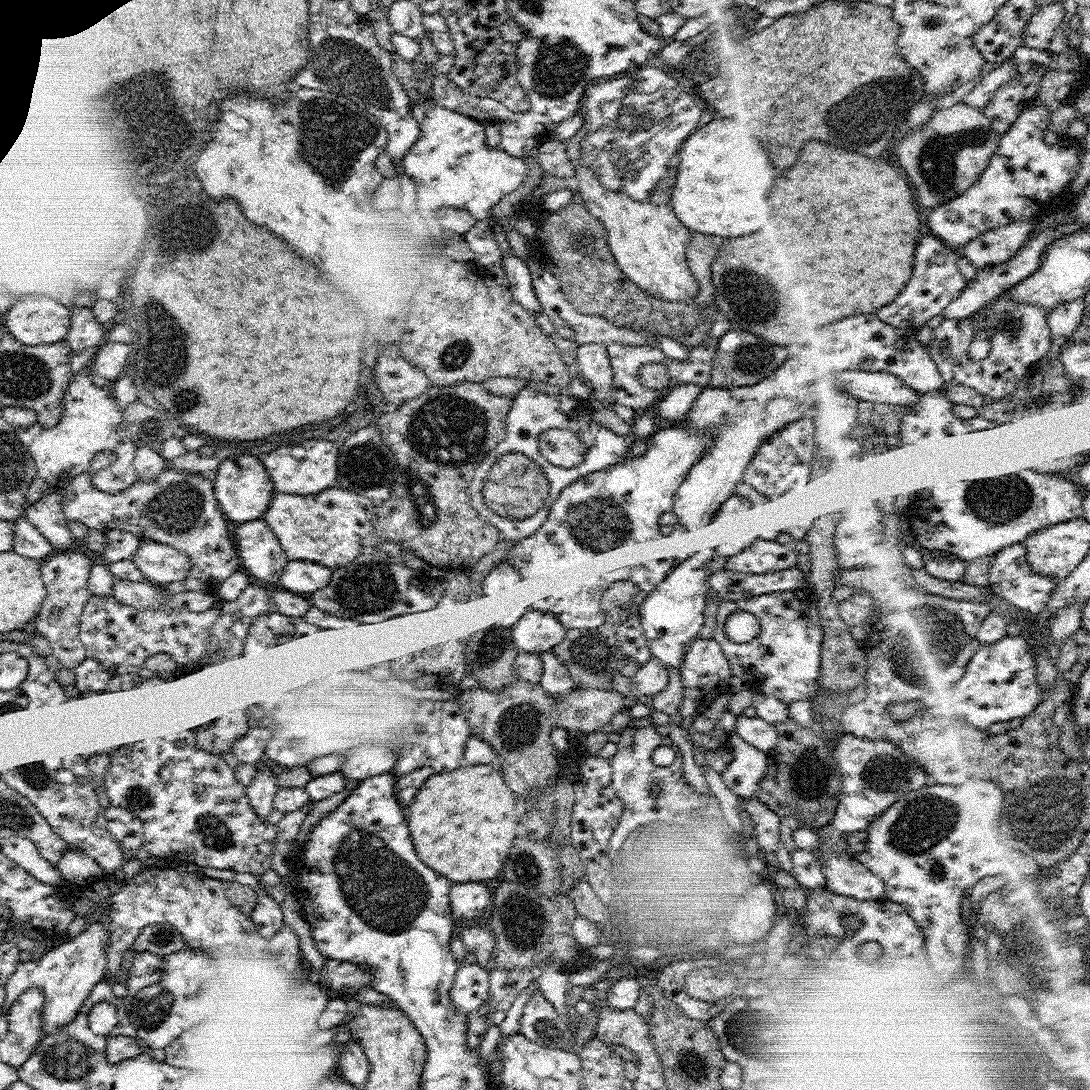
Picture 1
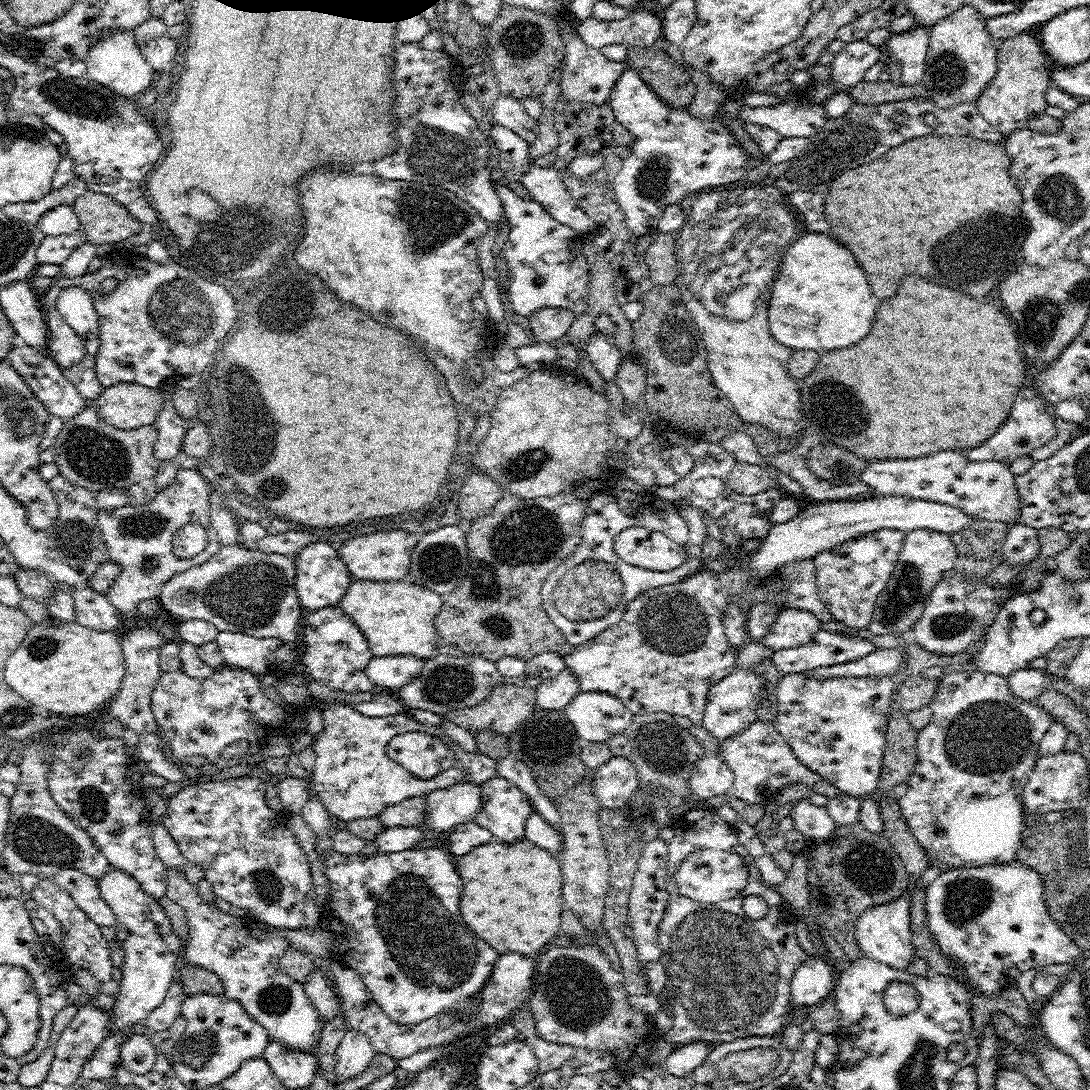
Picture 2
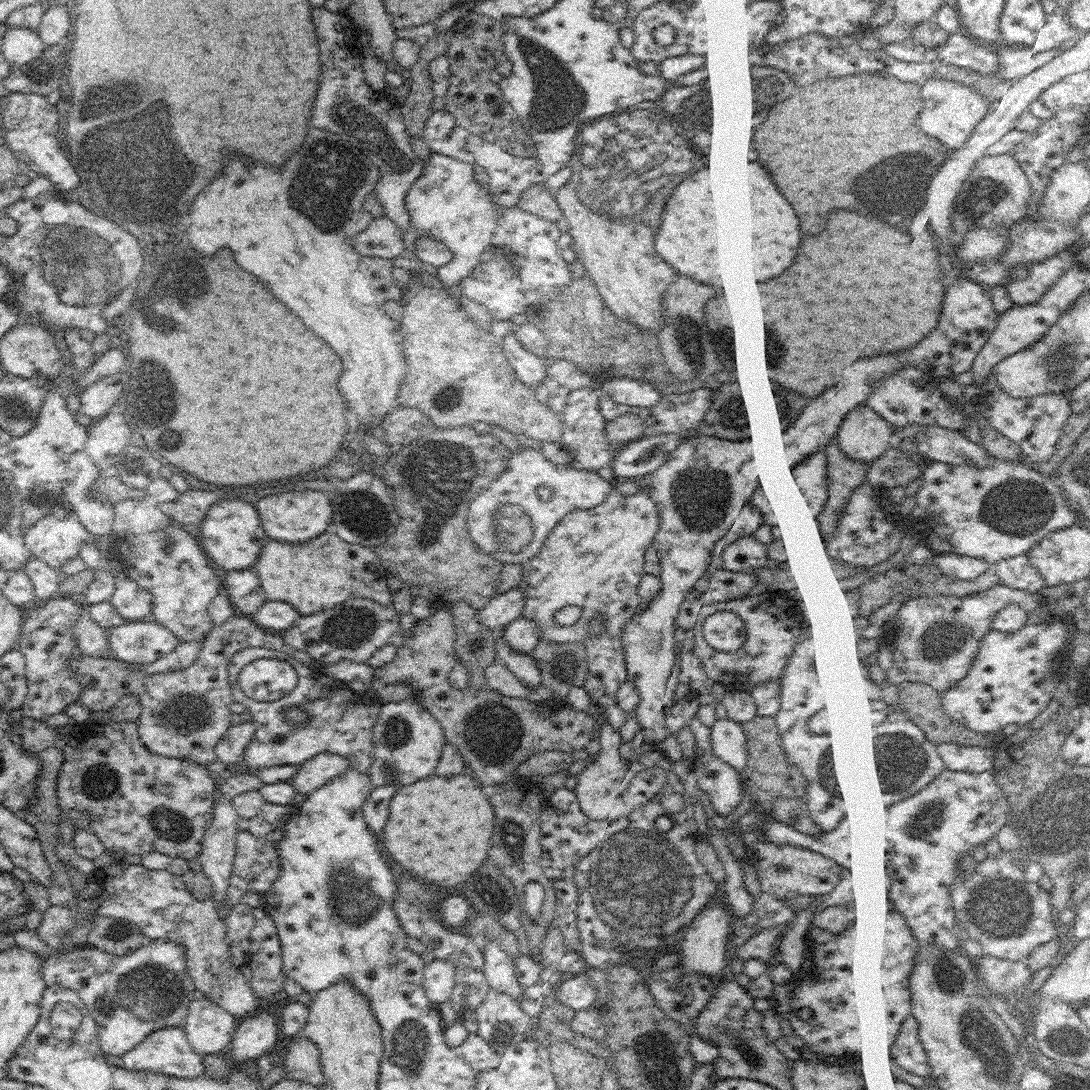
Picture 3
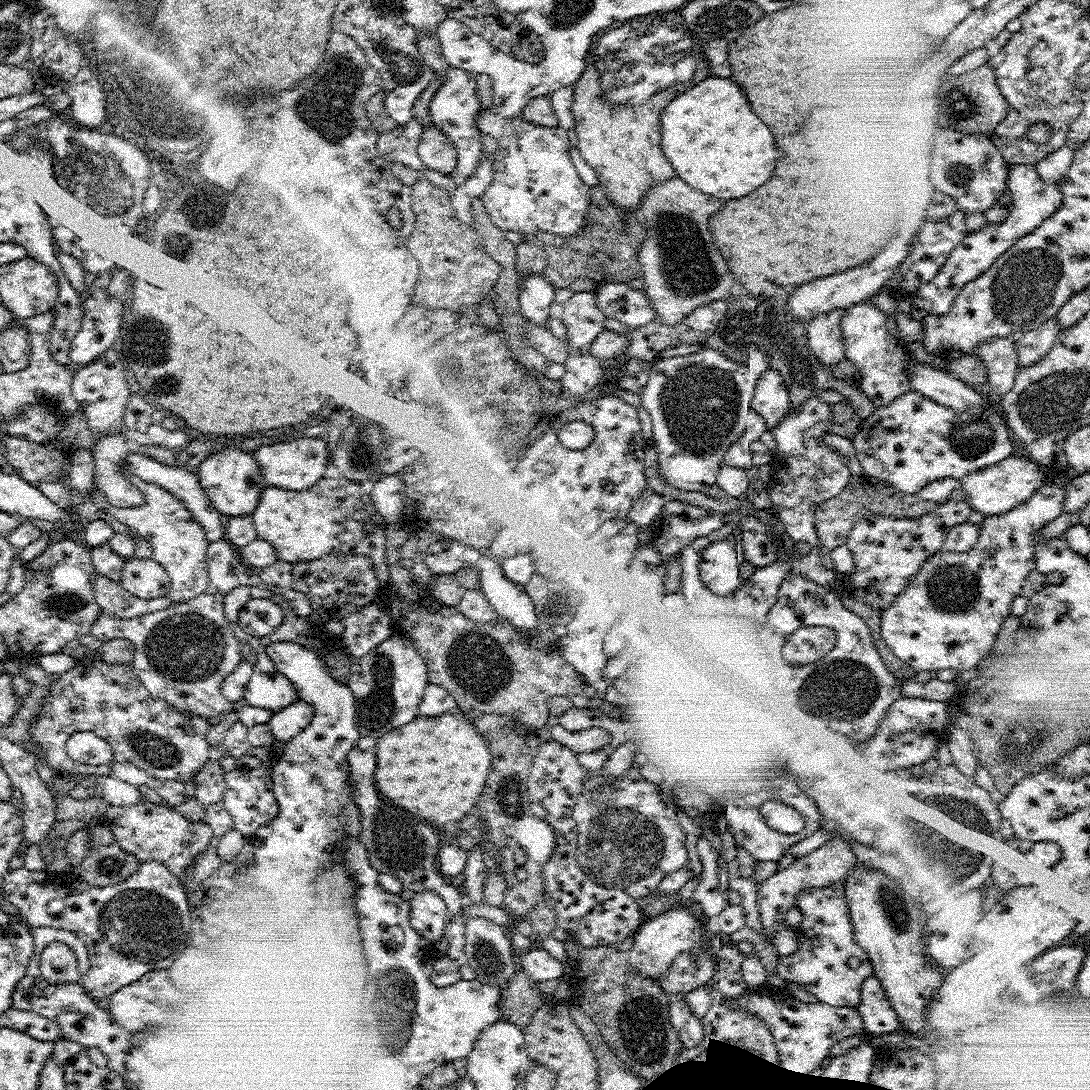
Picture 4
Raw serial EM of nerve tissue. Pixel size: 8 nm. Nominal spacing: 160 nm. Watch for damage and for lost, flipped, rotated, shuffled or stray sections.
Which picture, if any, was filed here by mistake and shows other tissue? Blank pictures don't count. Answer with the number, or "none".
none

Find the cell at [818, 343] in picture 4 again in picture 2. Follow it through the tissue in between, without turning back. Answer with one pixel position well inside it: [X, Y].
[926, 555]

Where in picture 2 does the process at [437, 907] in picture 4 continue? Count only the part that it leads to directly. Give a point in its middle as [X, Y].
[503, 1069]

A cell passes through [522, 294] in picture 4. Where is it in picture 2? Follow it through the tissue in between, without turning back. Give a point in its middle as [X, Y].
[603, 351]

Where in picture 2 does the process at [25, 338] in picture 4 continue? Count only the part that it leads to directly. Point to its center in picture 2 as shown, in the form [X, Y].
[90, 455]

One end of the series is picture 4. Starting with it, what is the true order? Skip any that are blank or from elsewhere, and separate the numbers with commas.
4, 3, 1, 2

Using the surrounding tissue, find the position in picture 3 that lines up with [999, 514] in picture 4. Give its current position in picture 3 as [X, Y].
[1049, 586]

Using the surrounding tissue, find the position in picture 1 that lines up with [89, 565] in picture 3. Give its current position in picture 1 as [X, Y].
[111, 531]

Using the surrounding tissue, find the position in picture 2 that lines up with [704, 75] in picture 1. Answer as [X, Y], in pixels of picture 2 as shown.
[806, 188]

